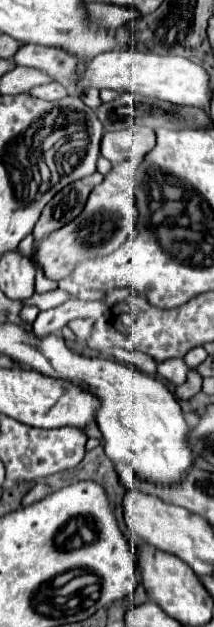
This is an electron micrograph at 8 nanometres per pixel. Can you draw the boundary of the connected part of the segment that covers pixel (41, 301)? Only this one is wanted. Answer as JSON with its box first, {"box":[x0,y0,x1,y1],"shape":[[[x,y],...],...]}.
{"box":[23,289,69,309],"shape":[[[61,289],[55,291],[47,291],[47,293],[33,293],[31,297],[27,297],[27,301],[23,301],[23,305],[33,305],[37,309],[49,309],[49,307],[57,307],[61,303],[65,303],[69,299],[69,295]]]}

